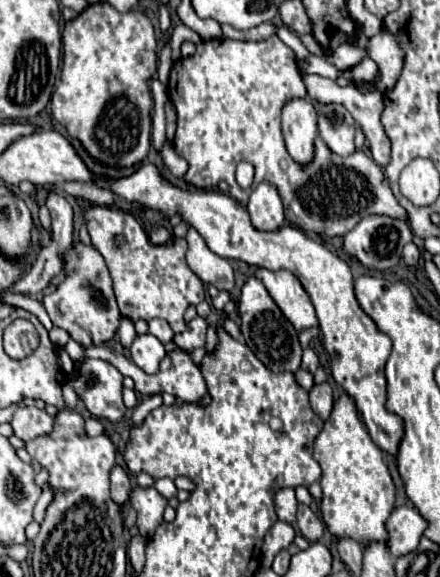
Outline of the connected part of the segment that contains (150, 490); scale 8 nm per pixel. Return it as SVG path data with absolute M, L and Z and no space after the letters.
M135 485L127 503L137 511L137 529L139 529L139 533L143 537L151 537L153 531L163 521L163 509L167 507L167 499L161 497L155 491L155 487Z

